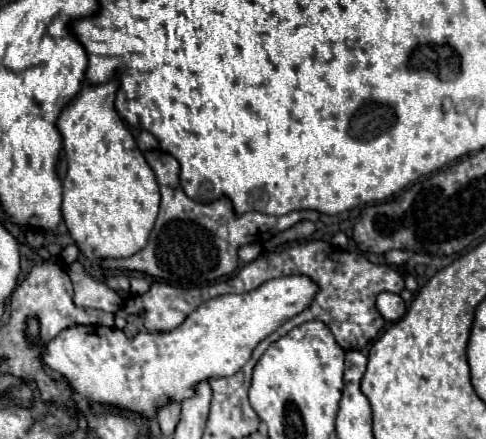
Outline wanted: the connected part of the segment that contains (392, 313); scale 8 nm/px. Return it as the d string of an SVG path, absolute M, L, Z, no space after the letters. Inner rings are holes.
M383 292L377 298L377 310L383 314L385 320L395 322L405 314L405 302L403 302L403 298L399 294Z

